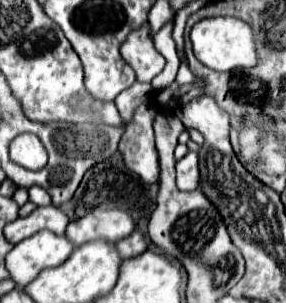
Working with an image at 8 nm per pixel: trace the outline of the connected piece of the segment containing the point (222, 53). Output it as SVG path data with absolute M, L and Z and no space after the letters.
M206 18L194 28L190 36L196 58L244 58L244 62L256 64L254 32L246 22L238 18Z

